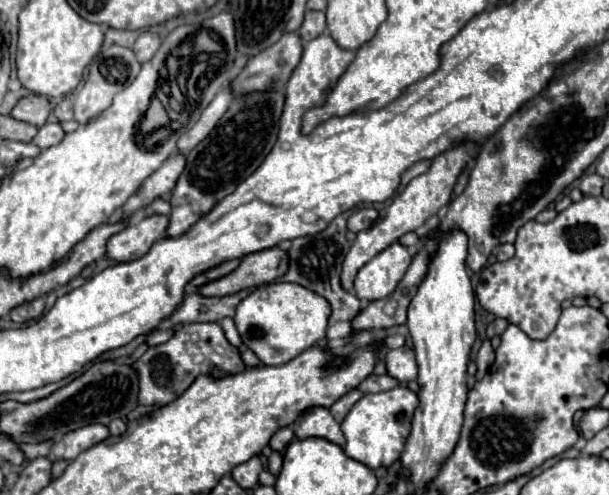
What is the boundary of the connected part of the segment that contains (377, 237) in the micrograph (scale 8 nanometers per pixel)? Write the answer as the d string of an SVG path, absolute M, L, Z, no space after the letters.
M464 143L464 145L460 145L460 147L454 147L454 149L450 149L450 151L442 153L442 155L438 155L438 157L434 159L432 167L430 167L424 175L412 179L412 181L406 185L406 189L404 189L402 193L398 193L398 195L394 197L394 201L392 201L386 209L380 211L378 223L374 223L370 229L360 231L360 233L356 235L356 239L354 239L354 243L350 245L350 251L348 251L348 255L346 255L344 263L342 263L340 281L342 281L342 287L344 287L346 291L352 293L352 285L354 285L354 277L356 277L358 269L360 269L362 265L366 265L374 255L378 255L378 253L384 251L388 245L392 245L394 241L398 241L404 233L416 231L418 227L424 225L424 221L426 221L428 217L432 217L432 215L444 211L444 207L448 207L448 199L452 197L452 187L454 187L454 183L456 183L460 171L470 163L470 155L468 155L468 149L470 149L470 147L472 147L472 143Z

